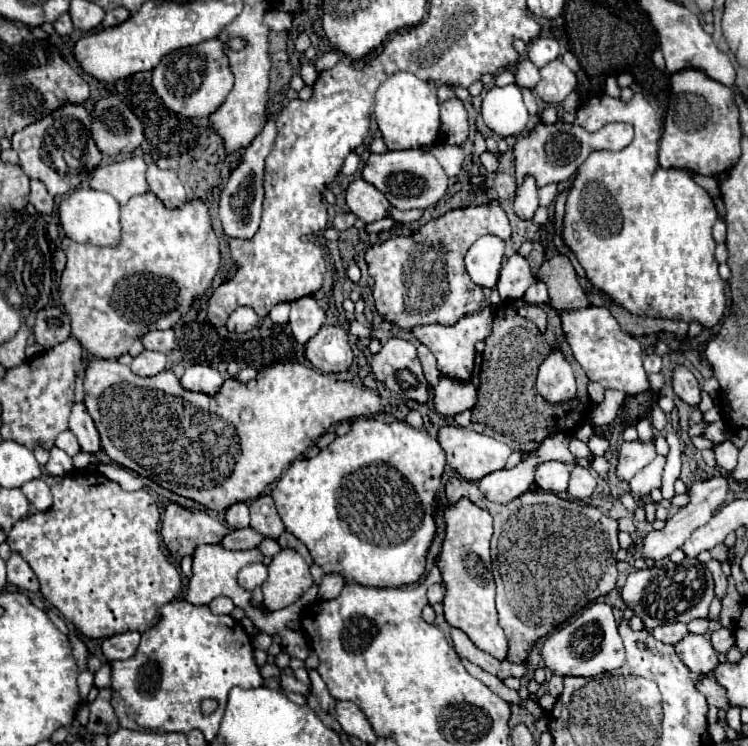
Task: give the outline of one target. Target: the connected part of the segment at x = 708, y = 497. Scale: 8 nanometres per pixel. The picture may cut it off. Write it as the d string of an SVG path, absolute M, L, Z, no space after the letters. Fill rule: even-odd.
M712 477L708 481L698 481L690 487L688 495L690 495L690 503L682 509L678 509L668 521L666 525L660 529L660 531L650 531L646 537L644 537L644 545L642 545L642 555L644 559L650 559L650 561L660 561L664 557L668 557L674 549L682 547L684 541L688 541L688 537L692 535L694 529L698 529L700 525L704 525L712 515L714 511L726 503L726 477Z

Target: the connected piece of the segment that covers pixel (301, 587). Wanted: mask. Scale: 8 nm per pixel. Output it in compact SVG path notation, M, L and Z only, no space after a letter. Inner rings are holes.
M282 549L268 565L268 579L262 585L264 605L272 611L284 609L298 601L312 583L306 561L294 549Z

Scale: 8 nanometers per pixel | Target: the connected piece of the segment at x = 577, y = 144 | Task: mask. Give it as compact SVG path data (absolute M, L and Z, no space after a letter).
M562 121L554 125L538 123L532 131L520 135L512 147L514 165L516 165L516 181L520 185L524 181L524 175L532 175L538 187L544 187L548 183L562 183L576 173L576 169L584 163L588 153L596 149L620 151L632 141L632 137L634 137L634 129L628 123L610 123L610 125L604 125L596 133L588 133L580 129L578 125L570 125Z

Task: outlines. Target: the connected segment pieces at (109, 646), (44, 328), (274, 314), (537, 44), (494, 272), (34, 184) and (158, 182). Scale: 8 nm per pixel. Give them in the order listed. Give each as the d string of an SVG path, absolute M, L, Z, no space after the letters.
M126 631L112 635L104 639L102 643L102 653L108 661L118 661L118 659L128 659L136 653L140 643L140 633L138 631Z
M46 307L36 315L36 343L50 349L70 337L70 317L60 307Z
M278 303L276 307L272 307L270 317L272 317L274 323L282 325L282 323L288 323L288 313L290 313L290 305L288 303Z
M538 37L528 45L528 59L536 65L536 67L544 67L546 63L558 59L560 55L560 47L556 39L548 39L548 37Z
M484 235L468 249L466 269L474 283L488 289L496 287L500 265L504 259L504 249L506 241L496 235Z
M30 181L30 203L38 213L52 213L54 197L46 191L42 181Z
M148 163L146 179L150 191L156 193L168 207L180 207L186 201L186 191L174 171L164 171L156 163Z

